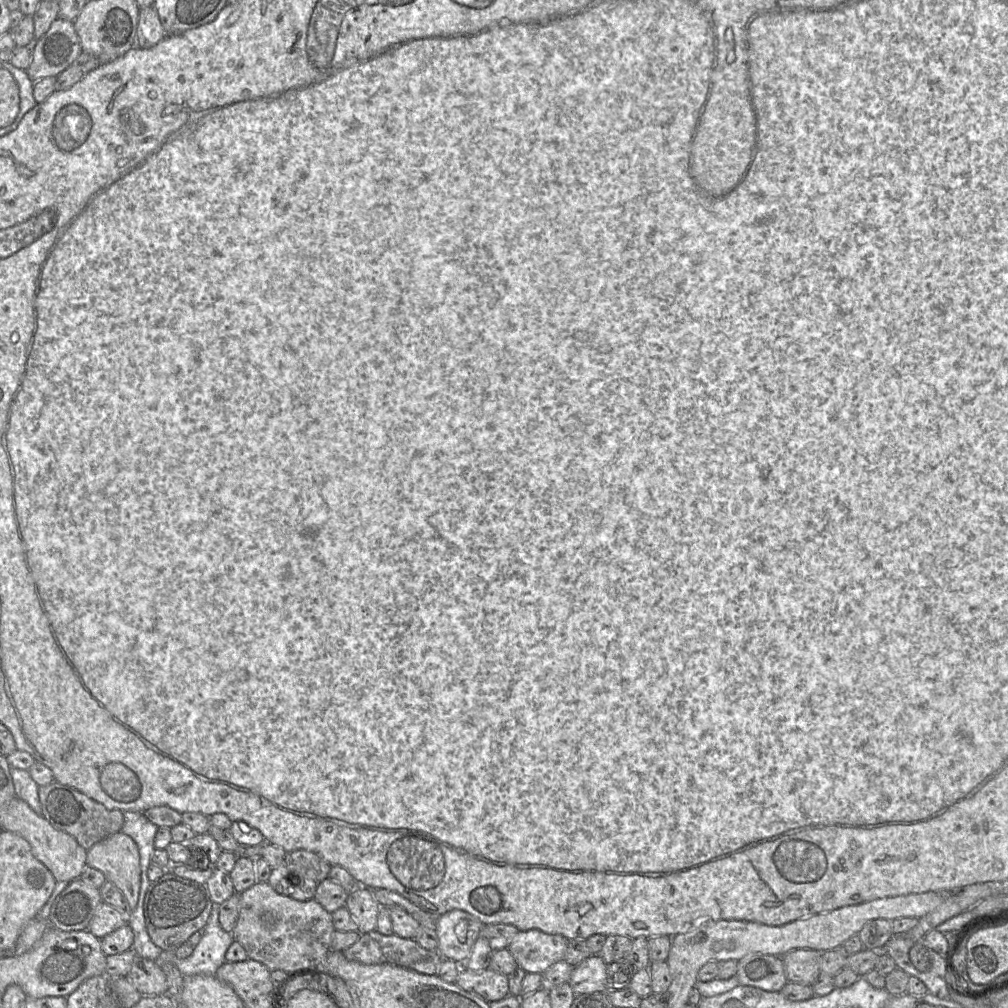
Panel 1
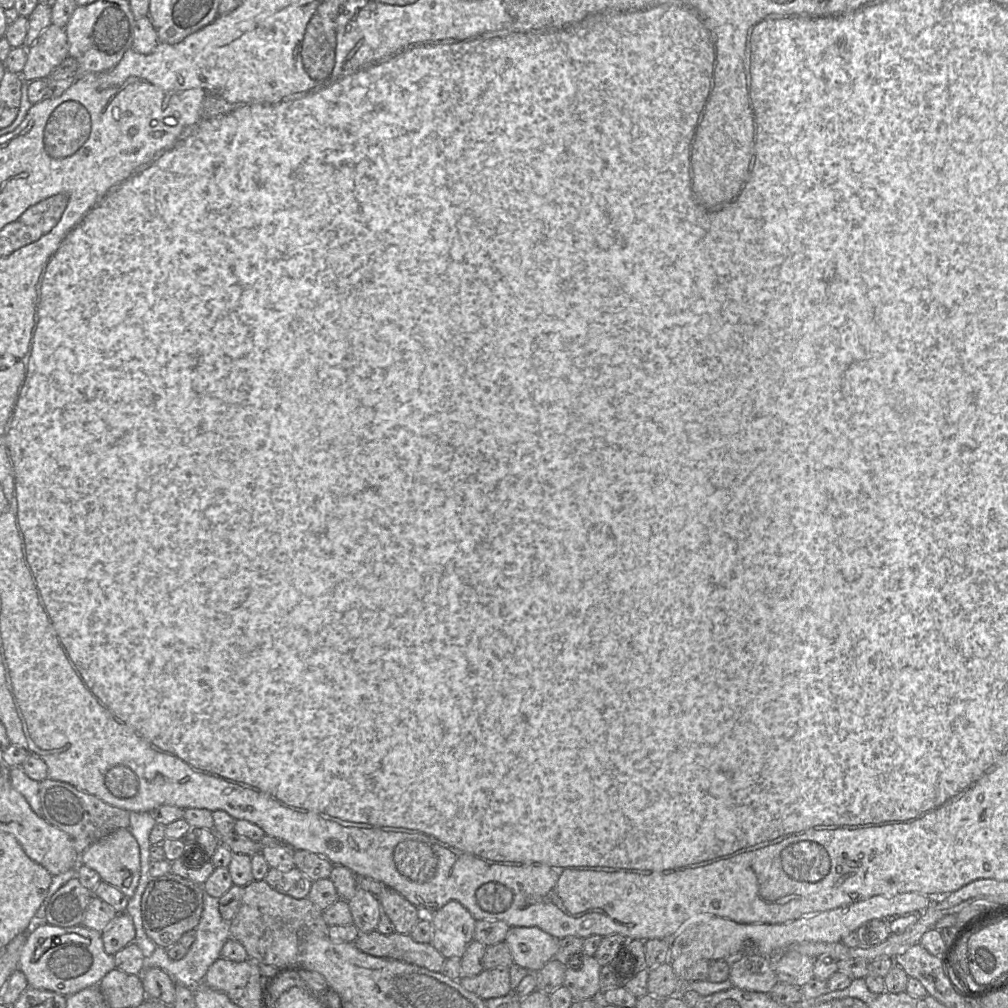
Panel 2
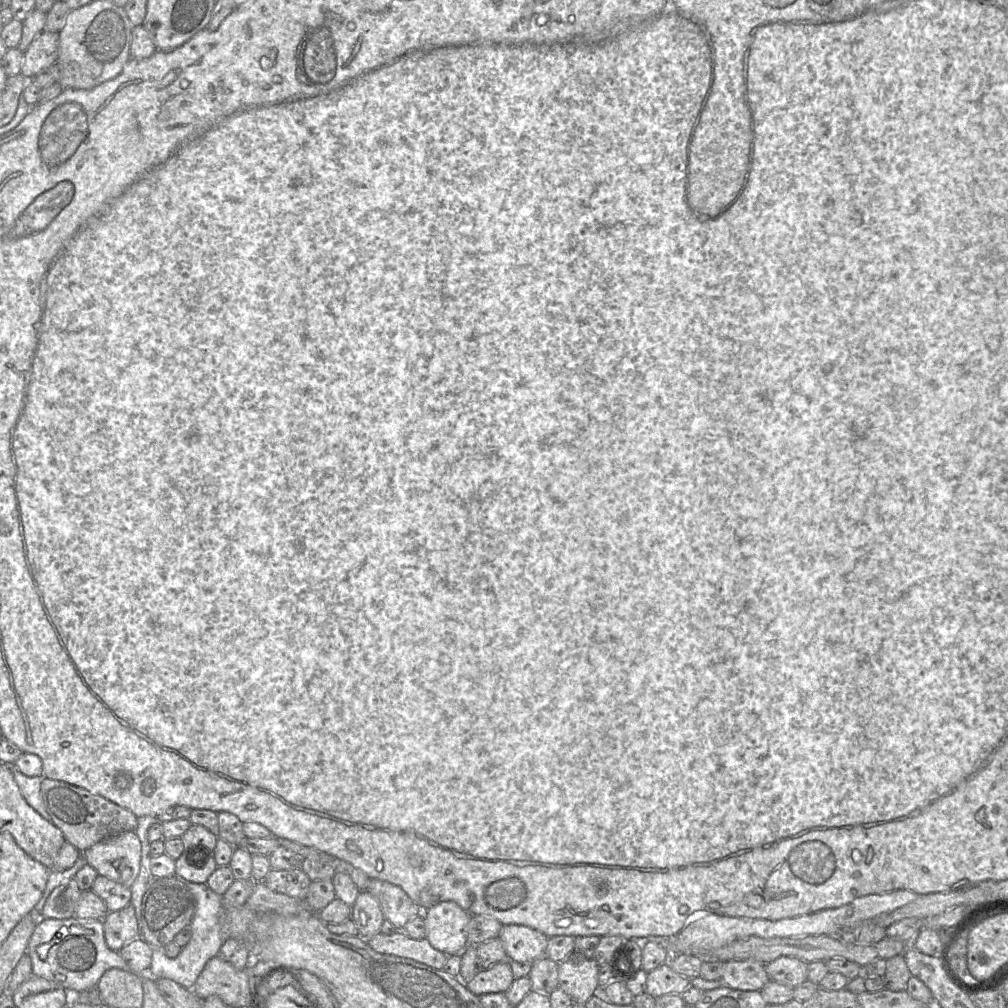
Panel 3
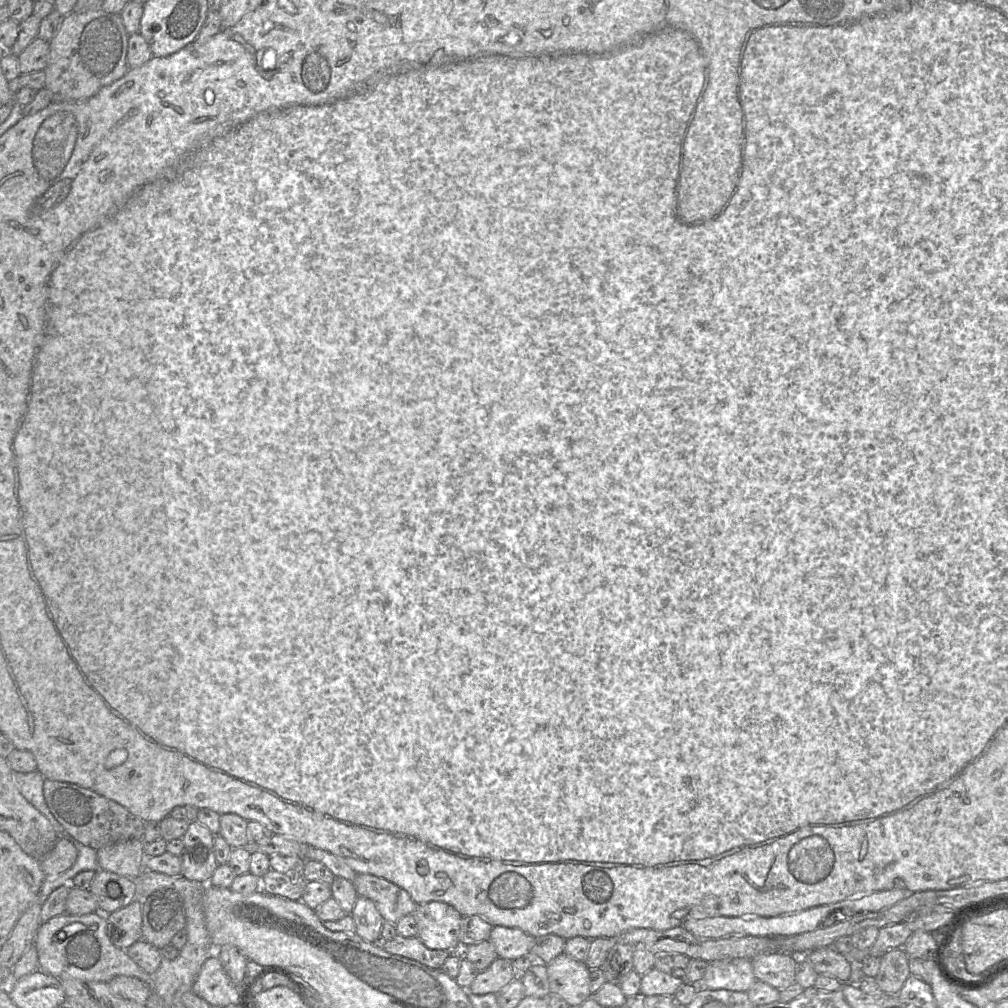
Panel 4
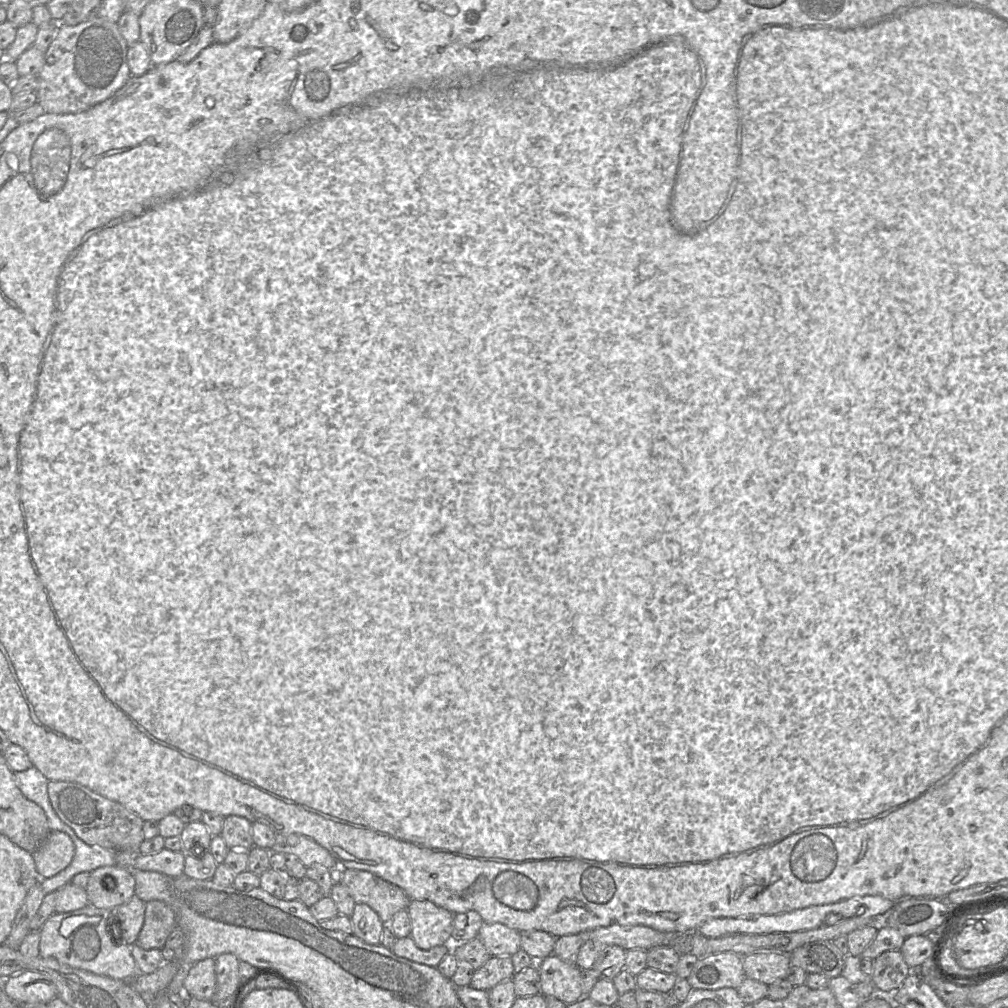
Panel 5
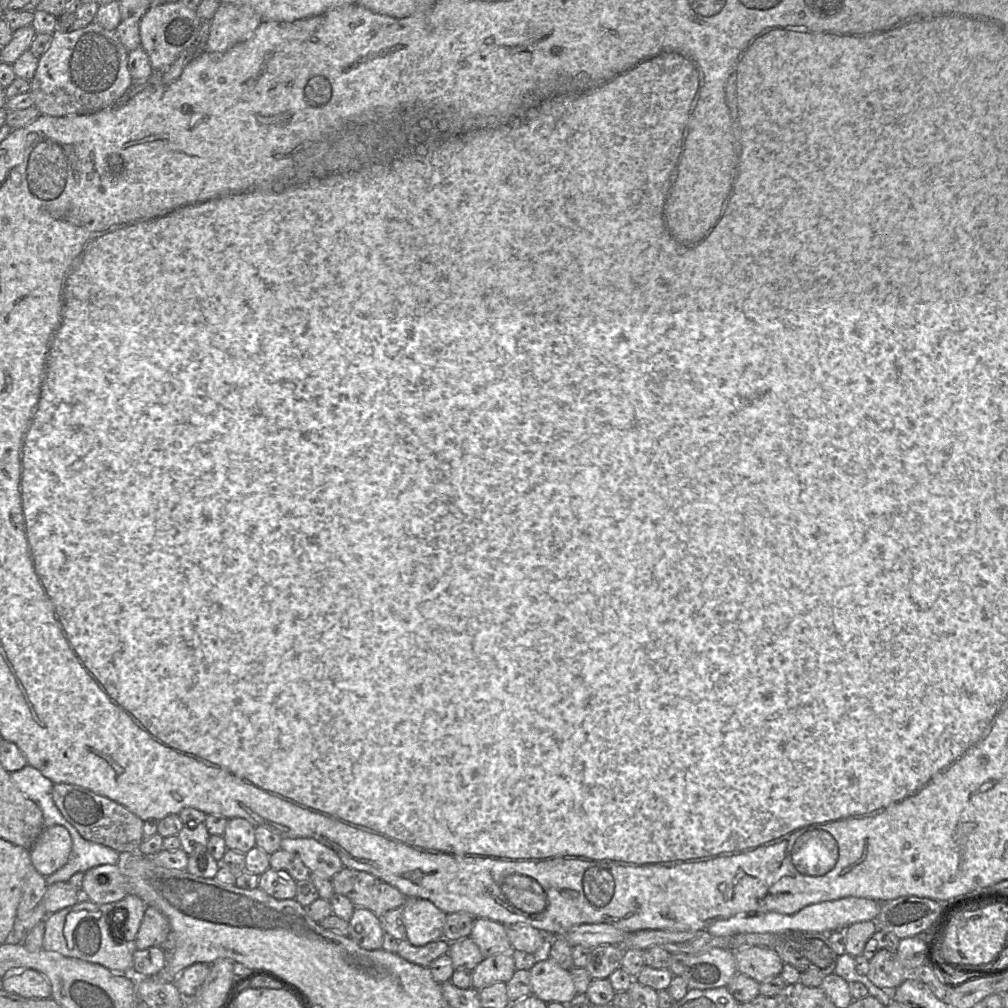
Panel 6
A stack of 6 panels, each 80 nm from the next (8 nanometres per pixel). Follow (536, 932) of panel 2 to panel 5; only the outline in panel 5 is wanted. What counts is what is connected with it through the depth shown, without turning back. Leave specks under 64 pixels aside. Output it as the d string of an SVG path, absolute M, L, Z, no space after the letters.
M484 922L478 938L491 956L512 956L521 949L520 932L501 923Z

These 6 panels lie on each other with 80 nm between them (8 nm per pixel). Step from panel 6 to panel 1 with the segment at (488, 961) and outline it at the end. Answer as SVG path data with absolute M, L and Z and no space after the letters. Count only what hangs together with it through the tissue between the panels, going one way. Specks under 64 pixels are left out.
M461 967L455 983L465 991L477 994L488 1003L502 1000L509 995L508 976L489 968L471 971Z

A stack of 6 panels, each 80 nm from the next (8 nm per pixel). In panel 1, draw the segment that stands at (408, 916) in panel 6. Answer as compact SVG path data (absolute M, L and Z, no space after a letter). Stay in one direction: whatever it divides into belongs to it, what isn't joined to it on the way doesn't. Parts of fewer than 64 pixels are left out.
M454 909L436 919L437 951L444 959L463 964L480 936L482 922L470 913Z

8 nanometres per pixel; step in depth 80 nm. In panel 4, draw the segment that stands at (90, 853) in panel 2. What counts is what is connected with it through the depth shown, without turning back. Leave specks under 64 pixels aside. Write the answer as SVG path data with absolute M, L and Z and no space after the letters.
M131 839L97 850L99 868L128 879L137 879L146 859L142 839Z

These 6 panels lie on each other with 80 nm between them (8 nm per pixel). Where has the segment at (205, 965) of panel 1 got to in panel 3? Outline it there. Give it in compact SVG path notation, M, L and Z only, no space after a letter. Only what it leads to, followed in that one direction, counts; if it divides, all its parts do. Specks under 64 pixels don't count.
M187 881L186 885L195 898L195 913L189 925L191 929L190 941L176 958L169 958L164 952L164 947L152 948L152 960L148 974L154 979L173 980L184 988L192 990L206 963L219 955L220 948L225 941L224 908L222 897L213 892L206 883Z

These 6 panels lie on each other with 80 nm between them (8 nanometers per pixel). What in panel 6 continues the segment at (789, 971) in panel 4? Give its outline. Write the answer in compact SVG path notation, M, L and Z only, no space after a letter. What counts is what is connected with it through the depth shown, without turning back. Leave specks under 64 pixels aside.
M749 947L735 951L738 973L761 983L781 974L784 963L776 951L763 947Z

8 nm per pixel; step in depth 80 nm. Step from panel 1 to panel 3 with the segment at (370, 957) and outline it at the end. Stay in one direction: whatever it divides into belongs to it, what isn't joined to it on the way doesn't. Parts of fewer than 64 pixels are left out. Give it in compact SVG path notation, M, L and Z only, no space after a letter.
M402 930L391 935L378 933L366 940L368 945L380 954L412 959L437 970L443 968L448 958L446 954L434 949L426 938L415 940Z

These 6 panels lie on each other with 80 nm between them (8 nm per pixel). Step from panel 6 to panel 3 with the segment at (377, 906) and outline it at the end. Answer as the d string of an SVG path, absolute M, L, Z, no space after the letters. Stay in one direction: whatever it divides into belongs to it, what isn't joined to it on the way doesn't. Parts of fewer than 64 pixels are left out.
M372 878L364 891L370 892L376 897L384 918L388 919L396 930L402 930L411 918L422 914L422 909L407 893L390 882Z

